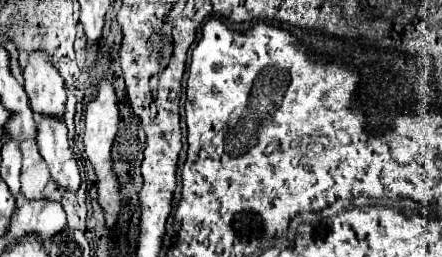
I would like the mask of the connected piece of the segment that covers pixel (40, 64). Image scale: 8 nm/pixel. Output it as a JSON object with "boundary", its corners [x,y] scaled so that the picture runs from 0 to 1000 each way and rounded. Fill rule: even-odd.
{"boundary":[[[75,202],[57,233],[52,265],[57,358],[79,444],[124,444],[143,459],[147,436],[147,342],[133,280],[111,249],[102,210]]]}

